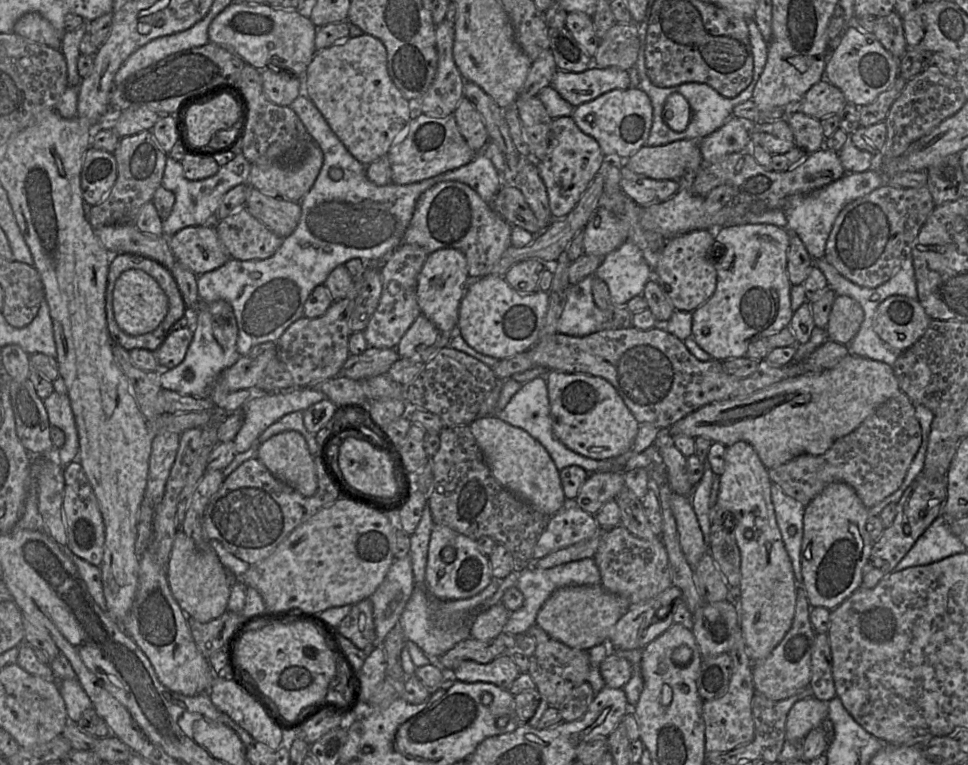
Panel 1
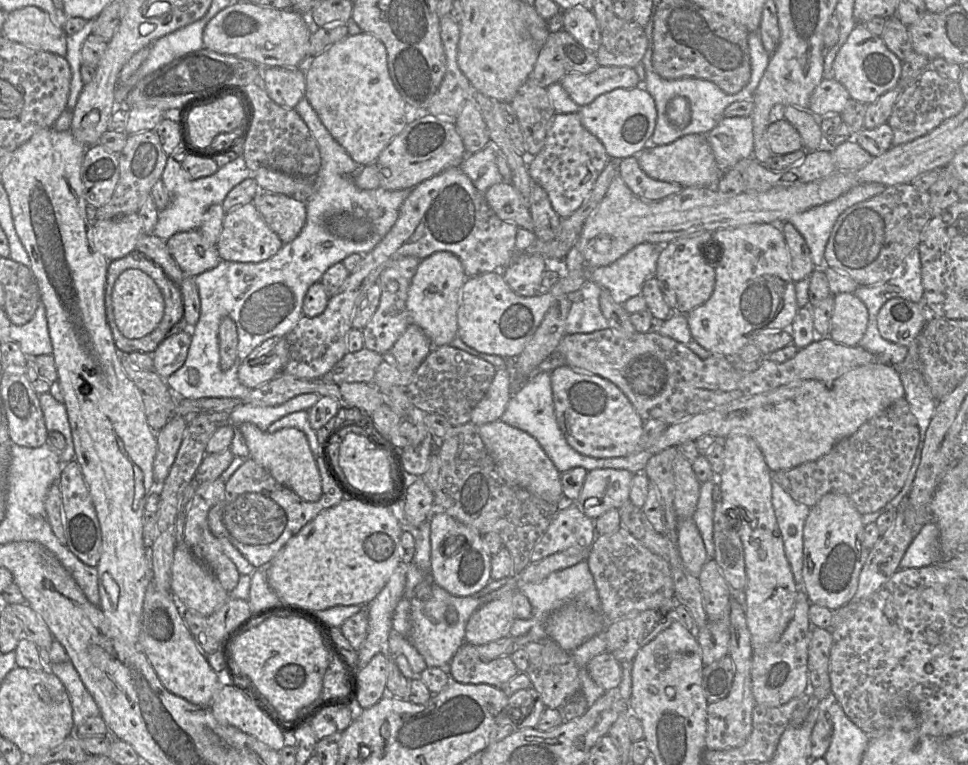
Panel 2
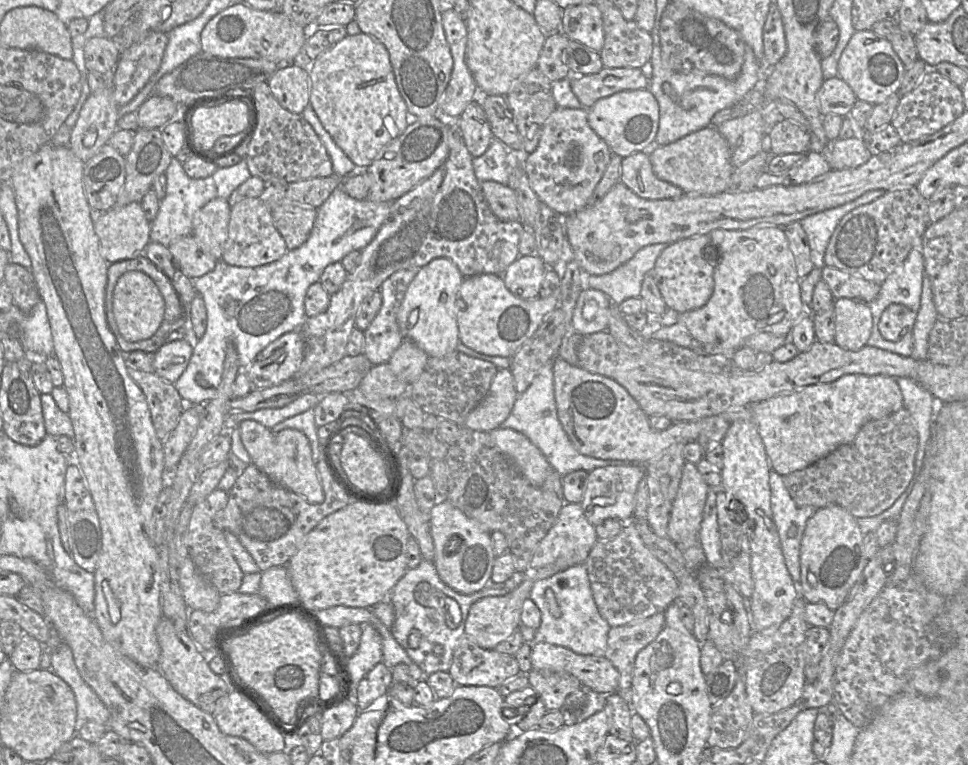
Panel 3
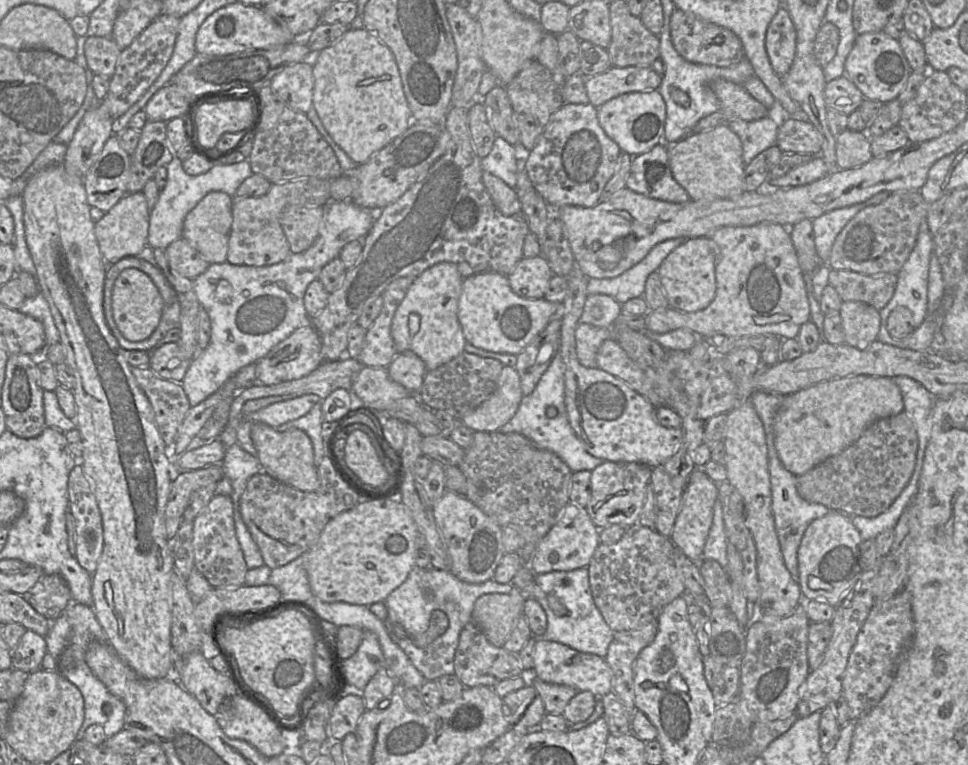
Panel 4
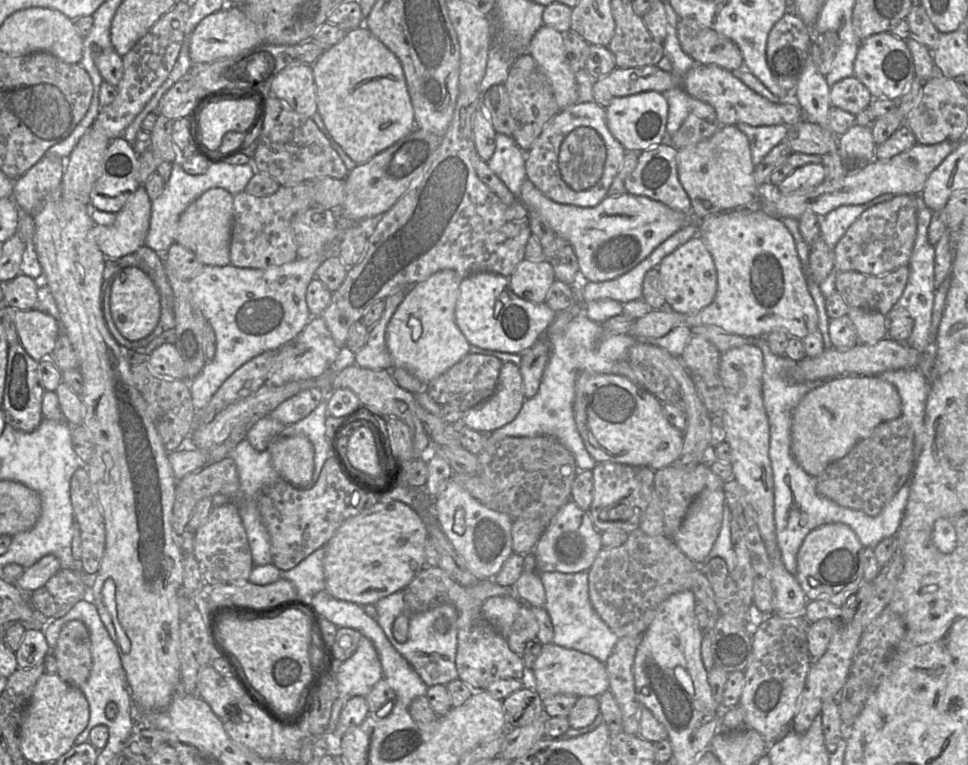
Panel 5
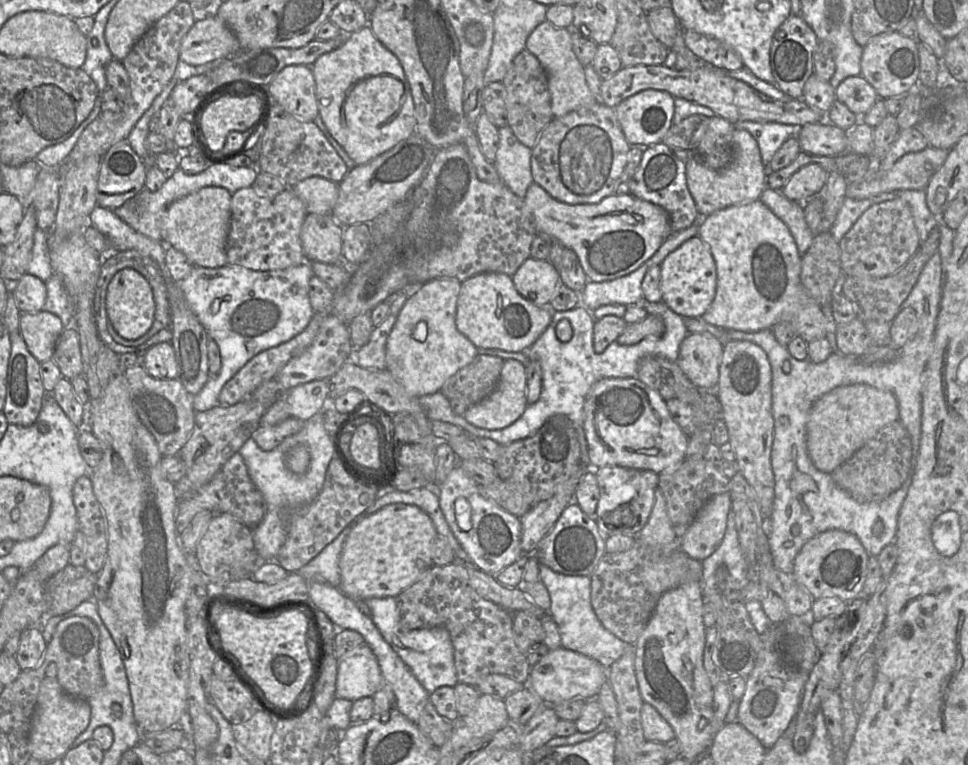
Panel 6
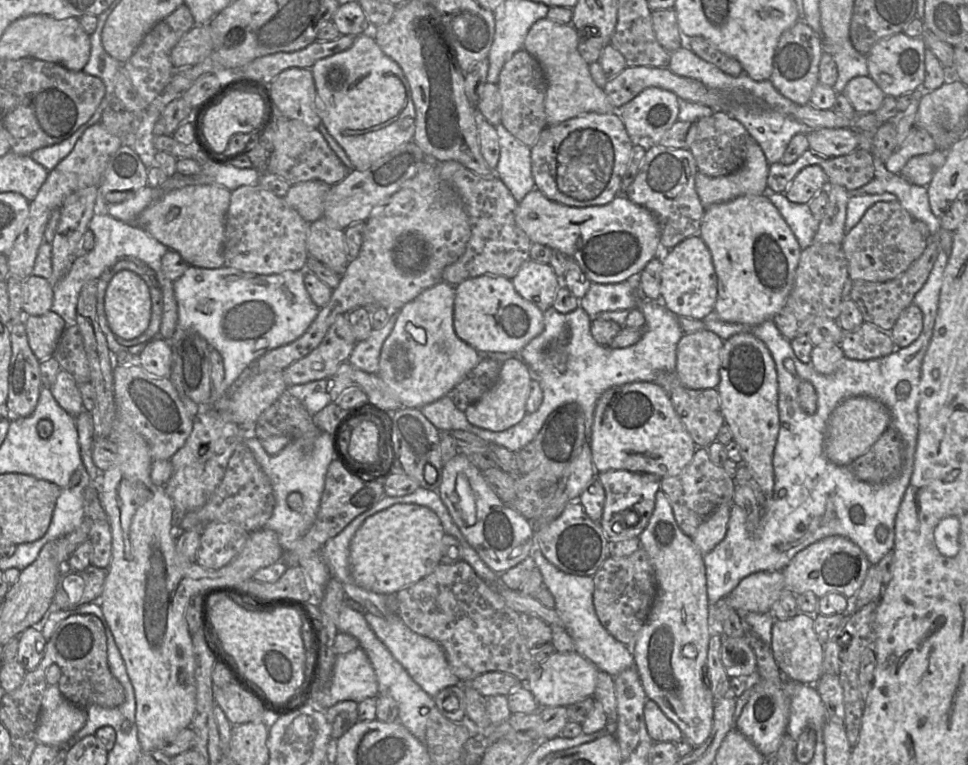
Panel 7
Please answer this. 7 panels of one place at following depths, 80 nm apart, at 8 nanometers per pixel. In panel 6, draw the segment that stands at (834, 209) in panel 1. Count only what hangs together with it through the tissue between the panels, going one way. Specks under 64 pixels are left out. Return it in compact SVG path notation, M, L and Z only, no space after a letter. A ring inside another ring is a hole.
M891 192L881 193L862 200L846 197L834 222L828 229L829 233L834 240L839 242L870 206L876 203L893 200L896 197L895 193Z

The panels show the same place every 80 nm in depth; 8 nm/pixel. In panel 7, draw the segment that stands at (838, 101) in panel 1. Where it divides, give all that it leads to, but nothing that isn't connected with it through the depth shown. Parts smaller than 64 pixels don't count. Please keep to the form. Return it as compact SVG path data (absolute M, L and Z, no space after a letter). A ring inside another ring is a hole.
M870 76L851 79L841 93L850 101L857 113L874 113L886 96Z

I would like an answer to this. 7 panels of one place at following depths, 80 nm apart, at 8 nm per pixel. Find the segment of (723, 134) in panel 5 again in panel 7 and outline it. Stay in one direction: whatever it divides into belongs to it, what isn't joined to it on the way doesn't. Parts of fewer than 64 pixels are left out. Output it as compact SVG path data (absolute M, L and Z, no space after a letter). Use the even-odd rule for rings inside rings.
M750 136L745 161L740 169L719 177L710 177L698 171L695 189L704 208L743 195L766 194L768 170L769 164L761 147Z

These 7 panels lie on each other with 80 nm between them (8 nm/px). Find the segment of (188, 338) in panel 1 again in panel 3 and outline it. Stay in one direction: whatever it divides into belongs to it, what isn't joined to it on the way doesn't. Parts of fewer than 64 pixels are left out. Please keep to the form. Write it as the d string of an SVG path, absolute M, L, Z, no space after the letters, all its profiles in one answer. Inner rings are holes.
M187 339L165 343L152 355L152 370L161 379L174 384L185 371L193 348Z

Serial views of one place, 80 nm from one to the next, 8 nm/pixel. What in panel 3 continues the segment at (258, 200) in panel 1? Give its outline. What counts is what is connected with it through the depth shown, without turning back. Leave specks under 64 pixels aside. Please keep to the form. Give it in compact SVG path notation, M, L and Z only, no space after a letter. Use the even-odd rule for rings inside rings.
M296 202L278 203L272 209L274 225L283 237L288 250L297 249L307 241L316 216L316 208Z

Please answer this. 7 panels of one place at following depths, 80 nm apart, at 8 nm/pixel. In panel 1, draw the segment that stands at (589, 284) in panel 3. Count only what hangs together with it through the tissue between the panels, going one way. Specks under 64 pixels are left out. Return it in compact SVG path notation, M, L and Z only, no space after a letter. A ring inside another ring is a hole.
M630 240L605 255L594 276L608 286L612 304L624 307L635 296L641 295L654 271L645 261L641 250Z

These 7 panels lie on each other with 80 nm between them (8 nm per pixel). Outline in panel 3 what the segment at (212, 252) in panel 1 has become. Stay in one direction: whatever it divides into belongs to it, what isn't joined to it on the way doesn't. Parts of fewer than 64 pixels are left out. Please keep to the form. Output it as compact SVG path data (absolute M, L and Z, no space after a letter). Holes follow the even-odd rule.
M192 234L172 242L169 251L188 278L195 280L212 271L217 261L203 251Z

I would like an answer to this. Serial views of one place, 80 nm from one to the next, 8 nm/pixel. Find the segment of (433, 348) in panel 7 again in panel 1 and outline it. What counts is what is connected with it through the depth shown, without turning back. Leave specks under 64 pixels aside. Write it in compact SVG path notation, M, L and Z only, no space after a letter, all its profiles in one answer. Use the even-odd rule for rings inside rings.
M443 248L427 256L418 275L417 301L421 313L439 332L455 332L460 301L471 281L465 255L456 249Z

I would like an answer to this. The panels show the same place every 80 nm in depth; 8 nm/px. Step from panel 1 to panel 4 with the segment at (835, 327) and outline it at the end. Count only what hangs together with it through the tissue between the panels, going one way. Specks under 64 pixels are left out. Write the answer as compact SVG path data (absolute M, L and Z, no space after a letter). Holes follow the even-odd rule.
M843 301L839 310L845 344L865 349L877 341L880 314L874 307L857 301Z

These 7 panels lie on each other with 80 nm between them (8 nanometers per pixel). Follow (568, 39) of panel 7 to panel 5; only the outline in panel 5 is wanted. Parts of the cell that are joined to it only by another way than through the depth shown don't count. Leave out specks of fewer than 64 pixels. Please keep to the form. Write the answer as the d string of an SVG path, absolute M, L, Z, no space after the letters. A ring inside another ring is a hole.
M543 25L533 35L527 52L549 78L560 110L578 102L577 83L565 55L561 32Z

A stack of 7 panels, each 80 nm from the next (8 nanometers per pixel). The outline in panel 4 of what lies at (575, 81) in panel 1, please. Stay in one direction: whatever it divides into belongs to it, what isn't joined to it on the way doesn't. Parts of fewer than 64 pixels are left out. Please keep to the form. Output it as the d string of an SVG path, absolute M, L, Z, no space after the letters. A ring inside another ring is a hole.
M614 67L605 72L586 77L585 89L589 103L598 108L610 99L630 92L657 90L662 75L651 67Z

